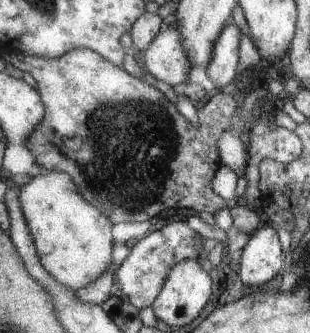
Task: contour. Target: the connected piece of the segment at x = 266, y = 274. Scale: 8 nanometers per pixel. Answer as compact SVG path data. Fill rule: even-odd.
M263 222L261 227L250 234L248 243L243 247L238 275L249 290L257 289L271 280L277 282L276 275L282 269L282 245L278 233Z

